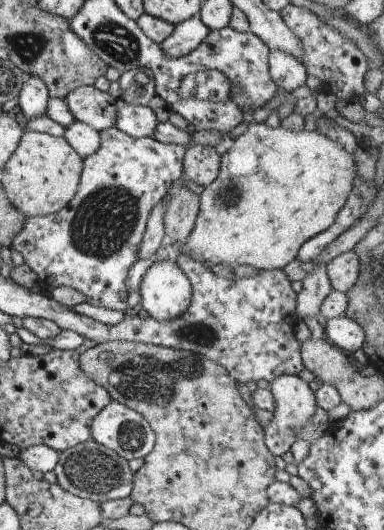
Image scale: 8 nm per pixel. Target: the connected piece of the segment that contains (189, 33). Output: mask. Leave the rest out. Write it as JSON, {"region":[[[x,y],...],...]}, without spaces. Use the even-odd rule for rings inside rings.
{"region":[[[190,17],[175,26],[173,33],[160,43],[160,48],[169,57],[186,56],[205,41],[209,32],[201,18]]]}

